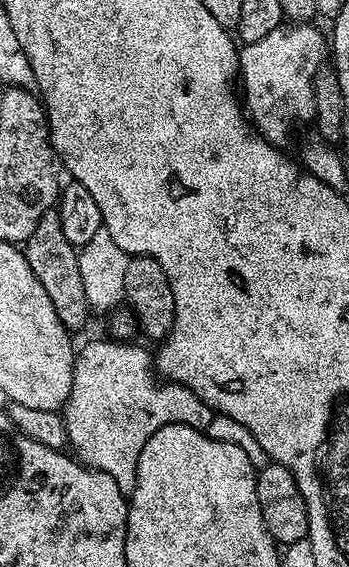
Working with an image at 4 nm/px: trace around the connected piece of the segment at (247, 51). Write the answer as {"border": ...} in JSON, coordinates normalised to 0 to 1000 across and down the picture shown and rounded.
{"border":[[[845,41],[831,48],[802,48],[771,55],[759,69],[742,69],[722,79],[696,79],[685,86],[685,132],[682,148],[696,148],[691,157],[691,183],[728,226],[779,256],[799,259],[822,242],[822,226],[842,213],[888,215],[903,203],[897,171],[897,146],[914,123],[928,120],[926,99],[940,99],[943,79],[931,71],[931,58],[900,51],[891,41]]]}

